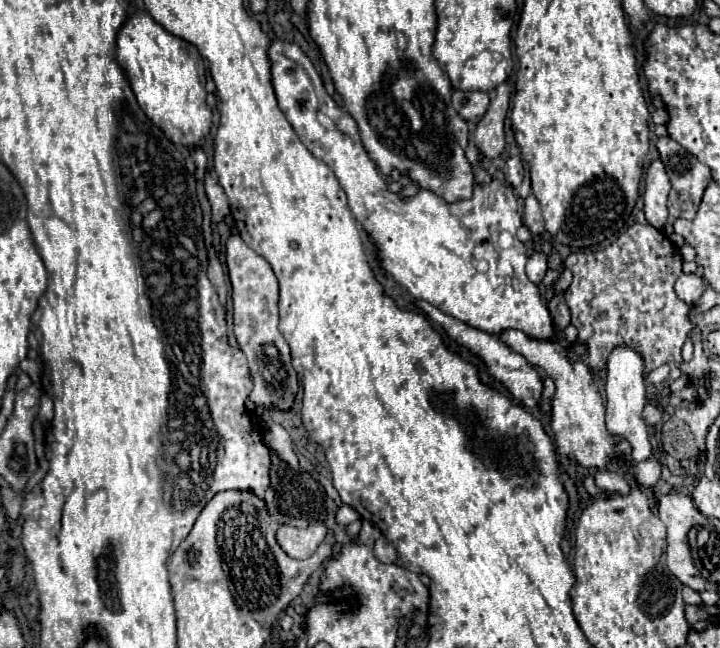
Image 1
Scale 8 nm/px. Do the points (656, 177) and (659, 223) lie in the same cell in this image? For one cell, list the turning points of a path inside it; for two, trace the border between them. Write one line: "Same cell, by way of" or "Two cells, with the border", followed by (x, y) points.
Same cell, by way of (651, 213)

